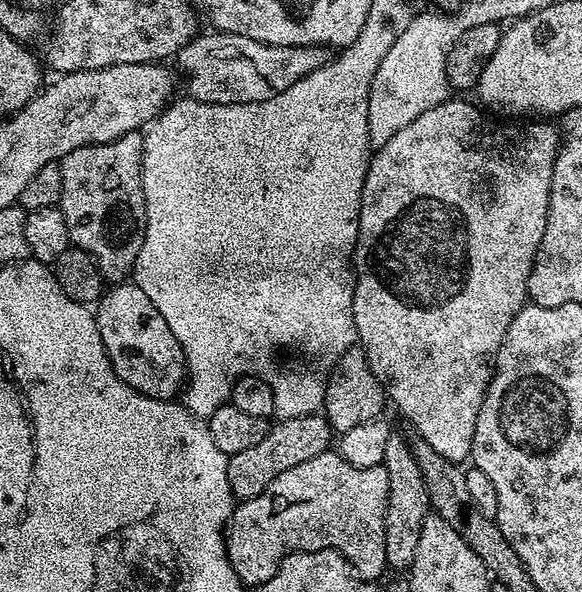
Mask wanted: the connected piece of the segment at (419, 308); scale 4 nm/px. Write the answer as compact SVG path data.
M449 97L449 98L446 98L446 99L445 99L445 100L444 100L444 101L443 101L443 102L442 102L442 103L440 103L440 104L438 104L438 105L434 105L434 106L432 106L432 108L430 108L430 109L428 109L428 111L427 111L427 112L424 112L424 113L422 113L422 114L421 114L421 115L420 115L420 117L416 117L416 119L415 119L415 120L414 120L414 121L411 121L411 122L409 122L409 124L408 124L408 125L406 125L406 126L404 126L404 129L401 129L401 131L399 131L399 132L398 132L398 133L396 133L396 135L395 135L395 136L394 136L394 137L392 137L392 139L391 139L391 140L390 140L390 141L388 141L388 143L387 143L387 144L386 144L386 145L384 145L384 146L383 146L383 147L379 147L379 148L377 148L377 150L375 150L375 151L374 151L374 152L373 152L373 154L371 154L371 156L370 156L370 164L369 164L369 165L368 165L368 173L367 173L367 174L366 174L366 176L365 176L365 177L364 177L364 189L363 189L363 190L362 190L362 196L361 196L361 197L360 197L360 213L359 213L359 214L358 214L358 240L357 240L357 241L356 241L356 245L355 245L355 246L354 246L354 258L353 258L353 260L352 260L352 266L353 266L353 268L354 268L354 304L353 304L353 305L352 305L352 313L353 313L353 314L354 314L354 324L355 324L355 325L356 325L356 333L357 333L357 334L358 334L358 337L357 337L357 342L358 342L358 343L359 343L359 344L360 344L360 346L361 346L361 348L362 348L362 350L363 350L363 351L365 351L365 352L366 352L366 356L367 356L367 357L368 357L368 365L369 365L369 366L370 366L370 368L371 368L371 369L372 369L372 373L373 373L373 374L374 374L374 376L375 376L375 377L376 377L376 381L380 381L380 385L381 385L381 386L382 386L382 389L383 389L383 391L385 391L385 393L386 393L386 398L387 398L387 400L389 400L389 402L390 402L390 403L391 403L391 404L393 404L393 403L395 403L395 405L396 405L396 406L398 406L398 411L399 411L399 413L400 413L400 414L402 414L402 415L403 415L403 417L404 417L404 418L406 418L406 419L407 419L407 421L408 421L408 422L410 422L410 423L411 423L411 425L412 425L412 426L414 426L414 428L412 428L412 431L413 431L413 434L416 434L416 435L418 435L418 436L420 436L420 437L421 437L421 438L422 438L422 439L423 439L423 440L424 440L424 441L428 441L428 445L432 445L432 449L436 449L436 453L440 453L440 457L448 457L448 461L452 461L452 462L453 462L453 463L456 463L456 464L459 464L459 465L462 465L462 464L465 464L465 462L467 462L467 460L469 460L469 459L470 459L470 450L471 450L471 449L472 449L472 437L473 437L473 436L474 436L474 434L475 434L475 433L476 433L476 417L480 417L480 405L484 405L484 397L485 397L485 396L486 396L486 390L487 390L487 389L488 389L488 385L489 385L489 384L490 384L490 376L491 376L491 375L493 375L493 373L494 373L494 361L495 361L495 359L497 359L497 357L498 357L498 350L499 350L499 349L500 349L500 345L501 345L501 344L502 344L502 342L503 342L503 341L504 341L504 337L505 337L505 336L506 336L506 334L507 334L507 333L508 333L508 325L512 325L512 321L513 321L513 320L514 320L514 318L515 318L515 317L516 317L516 313L520 313L520 312L521 312L521 311L522 311L522 309L523 309L523 307L525 307L525 306L527 306L527 303L528 303L528 296L527 296L527 294L526 294L526 290L527 290L527 289L528 289L528 277L529 277L529 276L530 276L530 274L531 274L531 273L532 273L532 265L533 265L533 264L534 264L534 258L535 258L535 257L536 257L536 253L537 253L537 252L538 252L538 250L539 250L539 249L540 249L540 241L541 241L541 240L542 240L542 238L543 238L543 237L544 237L544 225L545 225L545 224L546 224L546 222L547 222L547 221L548 221L548 201L549 201L549 200L550 200L550 190L551 190L551 189L552 189L552 169L553 169L553 168L554 168L554 166L555 166L555 165L556 165L556 157L557 157L557 156L558 156L558 149L559 149L559 146L560 146L560 131L559 131L559 128L558 128L558 127L557 127L557 126L555 126L555 124L554 124L554 127L553 127L553 125L552 125L552 124L550 124L550 123L553 123L553 122L550 122L550 121L530 121L530 122L527 122L527 123L530 123L530 124L528 124L528 125L527 125L527 127L518 127L518 126L522 126L522 125L515 125L515 124L514 124L514 123L513 123L513 122L510 122L510 121L499 121L499 120L498 120L498 119L497 119L497 118L494 118L494 117L491 117L491 116L490 116L490 115L489 115L489 114L486 114L486 113L483 113L483 112L482 112L482 111L481 111L481 110L479 110L479 108L478 108L478 107L477 107L477 106L475 106L475 104L474 104L474 103L473 103L473 102L471 102L471 103L472 103L472 104L470 104L470 103L465 103L465 101L464 101L464 100L462 100L462 99L465 99L465 98L462 98L462 97Z

